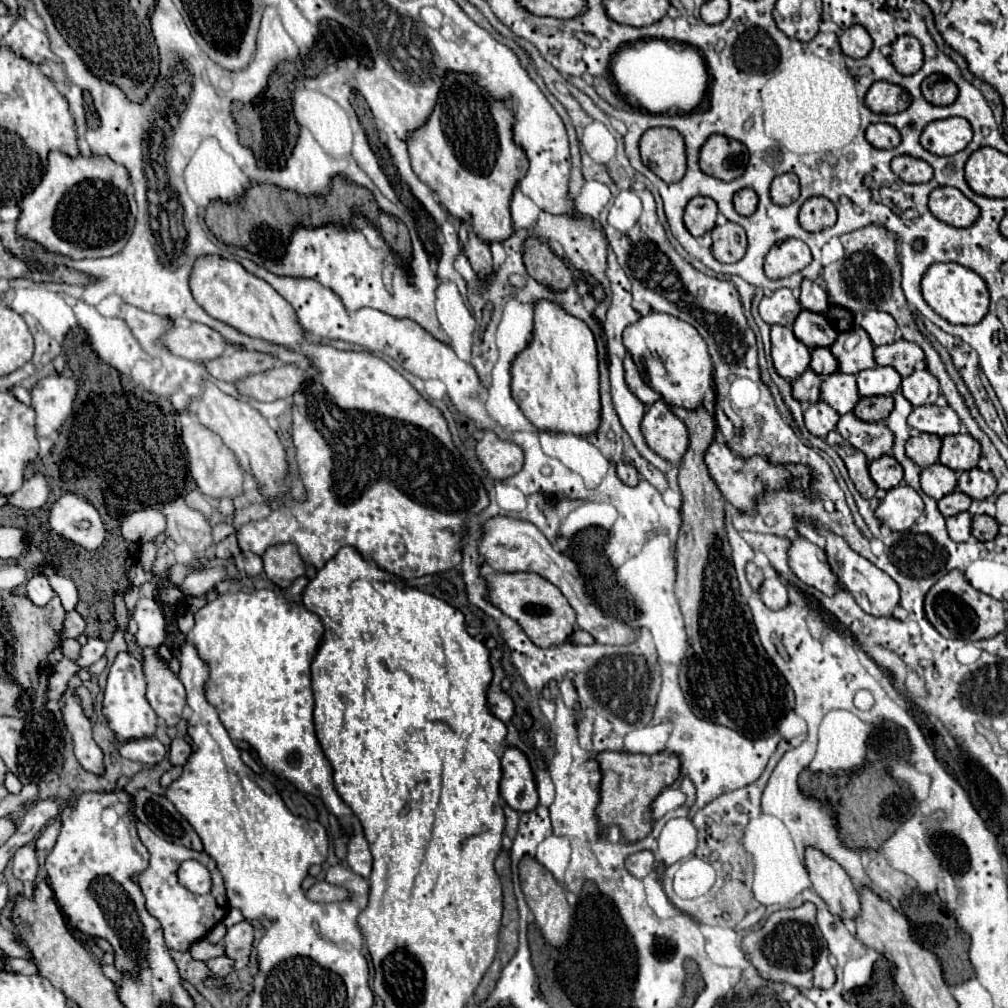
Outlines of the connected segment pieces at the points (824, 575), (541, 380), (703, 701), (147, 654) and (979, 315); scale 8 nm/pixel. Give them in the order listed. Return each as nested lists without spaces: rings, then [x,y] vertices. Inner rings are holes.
[[[801,536],[791,542],[789,566],[801,582],[817,588],[825,596],[833,596],[841,590],[839,578],[835,578],[835,572],[827,566],[827,554],[823,554],[823,548]]]
[[[537,300],[533,304],[535,324],[531,342],[511,364],[511,392],[523,414],[539,430],[571,432],[579,436],[593,434],[599,426],[599,370],[593,332],[581,320],[571,316],[561,304]]]
[[[669,406],[677,418],[681,418],[689,430],[689,448],[683,456],[679,468],[679,488],[683,494],[681,518],[683,526],[677,538],[677,582],[675,582],[675,596],[679,600],[689,648],[685,652],[685,660],[679,672],[679,684],[685,694],[687,704],[691,706],[697,718],[727,726],[747,738],[769,738],[777,732],[779,722],[785,718],[789,710],[793,710],[795,694],[789,688],[789,704],[787,704],[787,680],[781,676],[777,666],[771,662],[767,652],[763,650],[749,606],[743,602],[739,592],[739,582],[735,578],[735,568],[731,562],[731,546],[727,542],[725,532],[725,504],[721,490],[715,486],[707,464],[705,452],[715,438],[715,424],[707,408],[699,406],[695,410],[683,410],[677,406]]]
[[[141,646],[139,652],[147,680],[147,700],[157,716],[167,722],[167,726],[175,726],[187,704],[185,686],[155,648]]]
[[[947,262],[947,264],[933,264],[927,274],[923,276],[921,282],[921,292],[925,302],[945,320],[951,324],[977,324],[983,320],[983,316],[989,310],[989,290],[983,278],[957,264],[957,262]]]

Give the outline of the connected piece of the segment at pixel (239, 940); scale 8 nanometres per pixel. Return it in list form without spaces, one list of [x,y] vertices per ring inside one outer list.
[[[247,920],[227,928],[227,934],[223,938],[223,946],[225,946],[225,954],[235,960],[235,970],[241,970],[249,964],[253,934],[255,934],[255,930]]]

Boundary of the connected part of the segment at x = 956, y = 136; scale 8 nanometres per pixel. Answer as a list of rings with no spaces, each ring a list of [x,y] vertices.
[[[951,116],[927,124],[921,134],[921,146],[937,156],[951,156],[963,150],[973,138],[971,124],[965,118]]]

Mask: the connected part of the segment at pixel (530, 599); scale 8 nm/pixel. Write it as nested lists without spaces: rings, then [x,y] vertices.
[[[485,572],[487,584],[489,584],[489,600],[499,606],[507,616],[517,620],[525,634],[541,648],[551,648],[569,642],[571,634],[575,632],[575,610],[571,610],[571,604],[567,598],[563,598],[563,592],[547,582],[539,574],[531,572],[515,572],[515,574],[497,574],[497,572]]]

